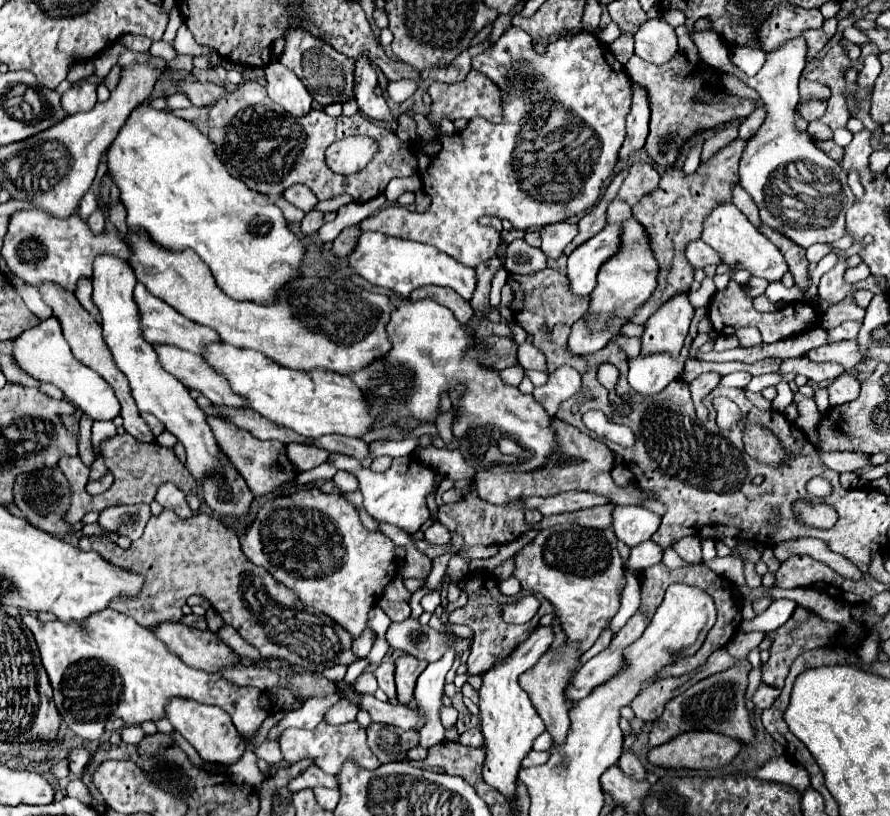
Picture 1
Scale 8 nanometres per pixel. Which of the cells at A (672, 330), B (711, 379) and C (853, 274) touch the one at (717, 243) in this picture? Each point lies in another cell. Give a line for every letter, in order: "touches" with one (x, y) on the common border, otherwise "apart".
A: apart
B: apart
C: apart

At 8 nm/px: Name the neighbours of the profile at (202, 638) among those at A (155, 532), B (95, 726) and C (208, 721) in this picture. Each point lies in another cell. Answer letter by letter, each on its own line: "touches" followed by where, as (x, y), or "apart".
A: touches (166, 621)
B: touches (180, 657)
C: apart

